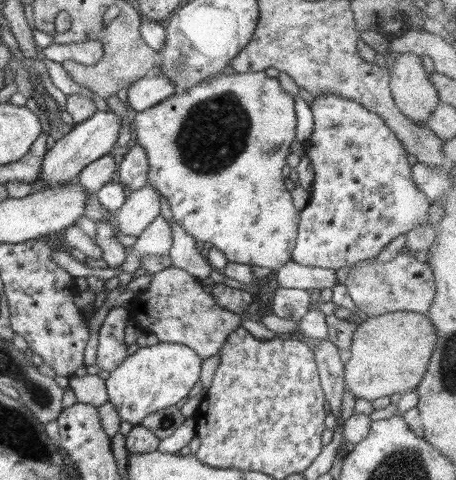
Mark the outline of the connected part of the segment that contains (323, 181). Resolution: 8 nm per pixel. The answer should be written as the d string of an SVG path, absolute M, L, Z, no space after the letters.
M329 92L314 97L311 110L315 125L305 144L306 156L315 170L315 180L309 201L300 213L291 258L302 266L318 266L337 271L344 266L352 267L374 260L397 236L408 234L412 228L435 224L437 213L413 181L407 150L381 116L349 98L340 98Z

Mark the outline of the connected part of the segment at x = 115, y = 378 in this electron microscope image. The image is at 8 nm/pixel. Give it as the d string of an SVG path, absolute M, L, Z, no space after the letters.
M159 342L146 348L138 348L120 367L110 372L105 382L108 402L114 405L122 422L133 426L141 425L146 416L175 406L190 394L200 379L202 363L198 353L183 344Z

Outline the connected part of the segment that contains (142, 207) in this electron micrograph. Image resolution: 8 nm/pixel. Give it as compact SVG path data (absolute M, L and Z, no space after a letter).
M146 185L125 198L116 212L117 230L128 236L138 236L160 214L160 195Z

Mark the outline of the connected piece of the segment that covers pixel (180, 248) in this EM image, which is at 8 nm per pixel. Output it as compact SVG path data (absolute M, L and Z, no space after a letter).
M171 220L170 226L173 241L168 256L171 266L185 270L199 280L208 278L214 268L196 249L197 240L179 222Z

